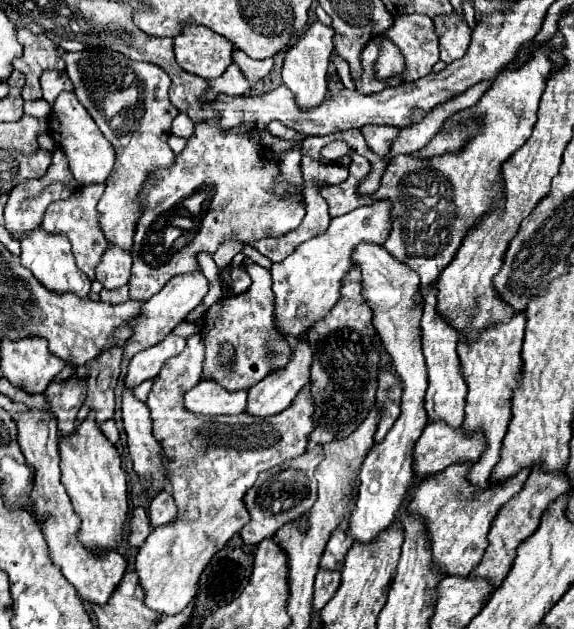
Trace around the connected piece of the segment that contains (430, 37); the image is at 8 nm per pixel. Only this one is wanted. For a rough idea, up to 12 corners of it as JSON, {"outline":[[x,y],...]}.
{"outline":[[400,16],[380,38],[406,52],[404,84],[438,62],[428,16]]}

